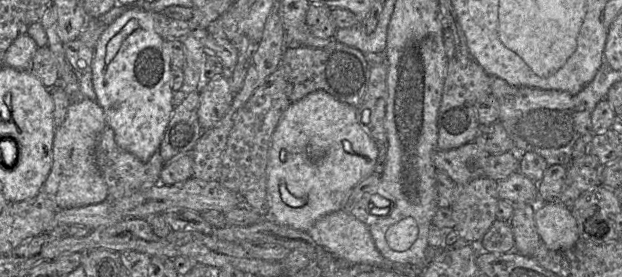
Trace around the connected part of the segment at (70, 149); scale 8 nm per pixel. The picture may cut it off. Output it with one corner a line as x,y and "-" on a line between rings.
74,98
63,123
56,128
53,139
53,164
42,191
60,208
102,203
108,199
107,185
95,160
95,148
107,123
97,101

